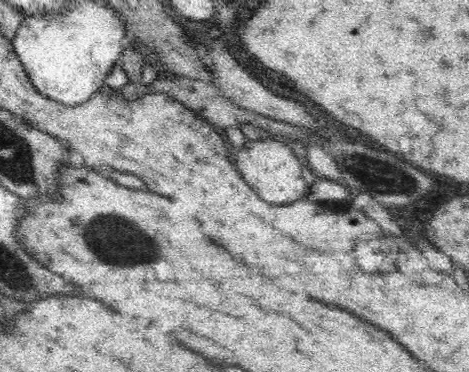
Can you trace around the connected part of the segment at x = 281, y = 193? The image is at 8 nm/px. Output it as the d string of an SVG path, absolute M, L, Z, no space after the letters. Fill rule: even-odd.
M284 139L246 140L236 154L236 168L242 178L256 191L260 199L270 204L286 204L300 200L308 193L308 185L302 176L302 164Z

